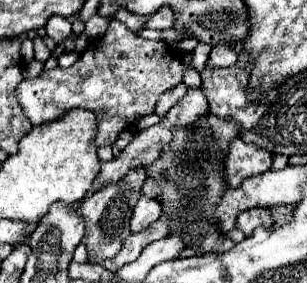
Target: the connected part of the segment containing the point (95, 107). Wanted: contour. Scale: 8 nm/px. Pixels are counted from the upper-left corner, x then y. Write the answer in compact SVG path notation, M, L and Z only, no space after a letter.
M111 20L105 36L89 48L69 68L53 68L37 78L25 78L17 86L17 100L31 124L47 124L63 118L71 108L85 108L97 116L97 136L93 146L113 144L125 128L139 116L153 114L163 92L177 86L187 64L171 52L165 42L153 42L131 32L123 22Z

